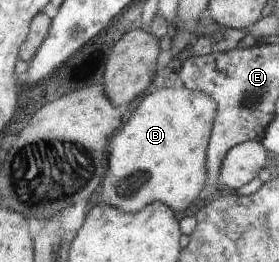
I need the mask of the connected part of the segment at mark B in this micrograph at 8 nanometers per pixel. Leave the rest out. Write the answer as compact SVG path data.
M159 88L149 93L131 114L129 121L108 141L109 169L101 185L99 200L124 212L137 213L147 204L155 202L168 205L173 213L187 209L206 193L206 151L216 113L216 101L199 90Z

